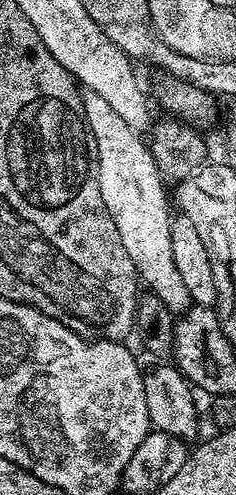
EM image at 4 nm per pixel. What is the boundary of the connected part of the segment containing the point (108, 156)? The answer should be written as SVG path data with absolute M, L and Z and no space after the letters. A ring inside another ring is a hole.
M84 95L85 119L97 160L97 183L103 192L103 204L119 228L119 240L135 264L138 279L145 282L148 293L164 299L167 294L186 293L185 286L172 256L171 198L165 195L166 183L156 167L150 147L141 136L124 123L99 96Z

